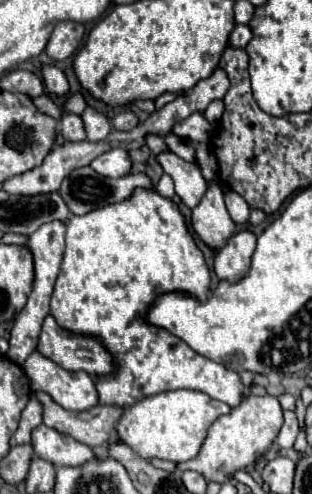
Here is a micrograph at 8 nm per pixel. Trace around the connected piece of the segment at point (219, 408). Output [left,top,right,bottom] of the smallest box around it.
[115,389,231,463]

